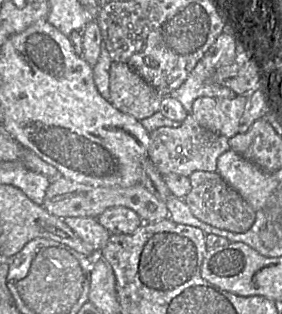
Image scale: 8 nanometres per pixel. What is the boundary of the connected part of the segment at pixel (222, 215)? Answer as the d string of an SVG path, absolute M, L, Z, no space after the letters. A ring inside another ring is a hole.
M195 171L189 179L191 189L184 201L196 218L216 228L236 233L251 228L256 219L256 211L217 172Z

